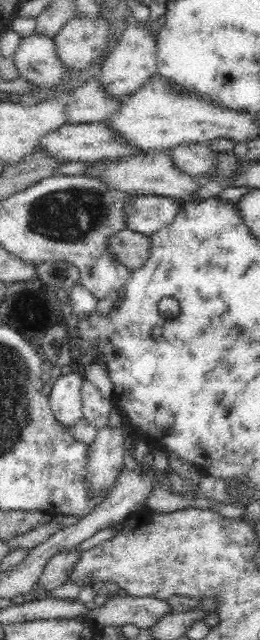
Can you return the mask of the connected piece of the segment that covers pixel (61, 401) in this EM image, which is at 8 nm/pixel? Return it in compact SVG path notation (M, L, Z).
M73 370L72 373L61 375L53 384L49 394L50 409L64 427L71 428L84 418L82 413L82 382L83 373Z

